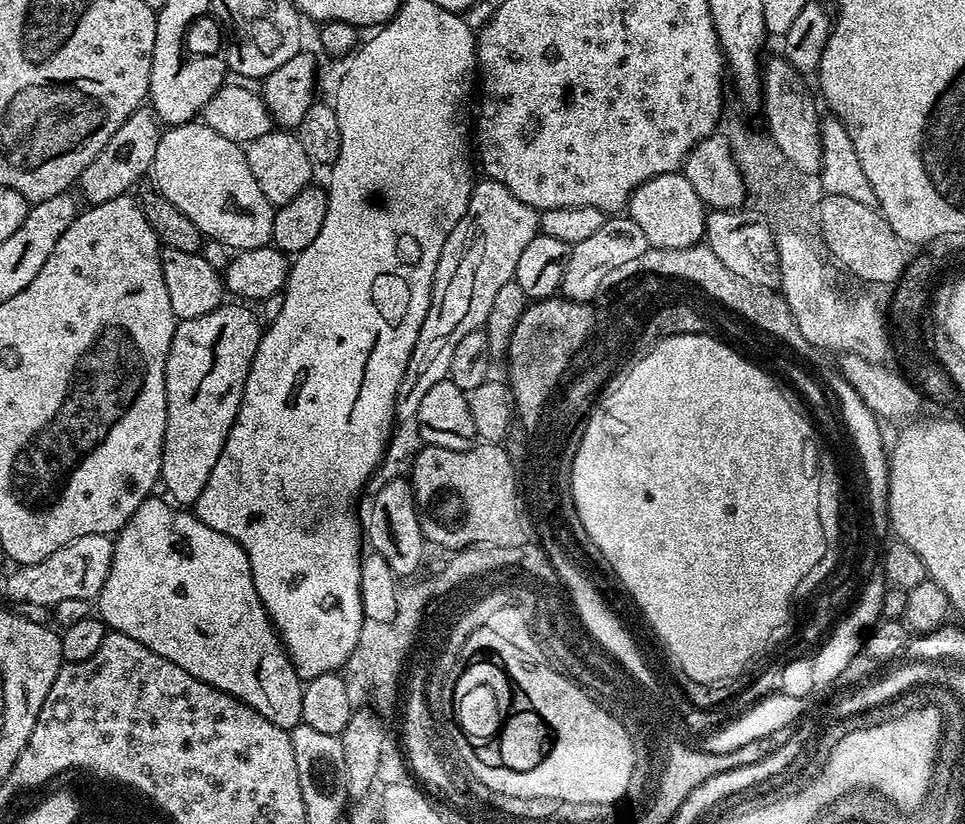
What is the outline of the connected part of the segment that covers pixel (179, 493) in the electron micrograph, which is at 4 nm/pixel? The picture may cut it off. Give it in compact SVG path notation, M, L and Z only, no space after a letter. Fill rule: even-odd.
M221 303L202 318L179 321L166 358L166 434L160 480L167 495L180 506L195 505L210 482L210 470L214 470L236 421L246 378L260 345L261 317L257 313L256 317L247 303L228 303Z

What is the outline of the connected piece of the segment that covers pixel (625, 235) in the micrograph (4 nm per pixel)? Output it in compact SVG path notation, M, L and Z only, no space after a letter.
M616 214L605 219L604 224L590 238L571 245L568 253L568 264L564 268L564 277L560 283L559 295L566 299L585 302L595 301L595 296L602 292L606 277L617 266L638 258L649 247L646 234L626 214Z

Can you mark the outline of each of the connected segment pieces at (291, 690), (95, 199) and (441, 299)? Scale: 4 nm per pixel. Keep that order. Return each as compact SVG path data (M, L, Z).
M153 494L144 500L126 526L115 533L109 576L94 600L99 619L111 631L142 642L154 654L162 654L166 662L182 666L186 674L194 674L194 678L242 701L262 714L262 718L274 722L274 726L295 728L303 714L302 681L258 598L258 590L254 590L246 550L234 538L210 530L191 511L177 510L167 499L159 500L158 496Z
M142 106L134 112L115 131L113 138L103 148L102 153L82 170L78 181L78 188L84 191L84 196L89 205L101 204L114 197L127 195L130 189L143 175L150 171L154 160L155 151L160 141L162 126L157 115L151 107Z
M480 178L473 183L470 206L458 226L450 230L446 246L442 246L432 283L432 301L396 395L401 421L411 421L418 414L418 406L422 406L422 398L438 382L448 379L458 342L466 334L483 329L498 290L514 279L522 250L539 232L540 212L516 198L500 180Z

